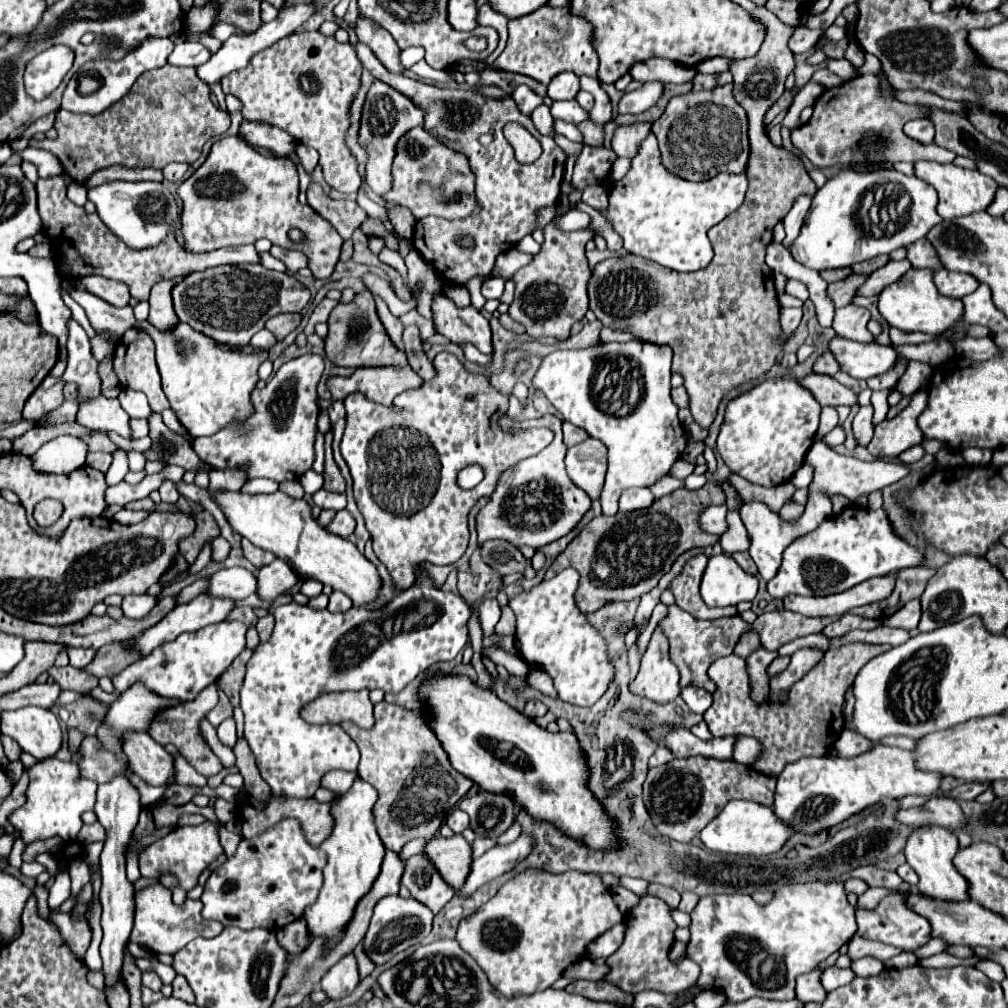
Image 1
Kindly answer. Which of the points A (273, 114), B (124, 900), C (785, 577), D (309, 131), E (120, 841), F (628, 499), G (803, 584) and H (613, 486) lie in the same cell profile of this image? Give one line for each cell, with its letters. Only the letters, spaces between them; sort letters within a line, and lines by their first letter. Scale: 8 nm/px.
A D
B E
C G
F
H

